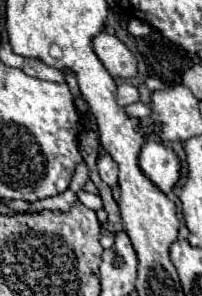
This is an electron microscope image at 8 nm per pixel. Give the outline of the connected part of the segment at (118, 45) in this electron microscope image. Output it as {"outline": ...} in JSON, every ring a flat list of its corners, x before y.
{"outline":[[101,32,93,38,93,50,113,78,133,78,137,74,133,52,117,36]]}

